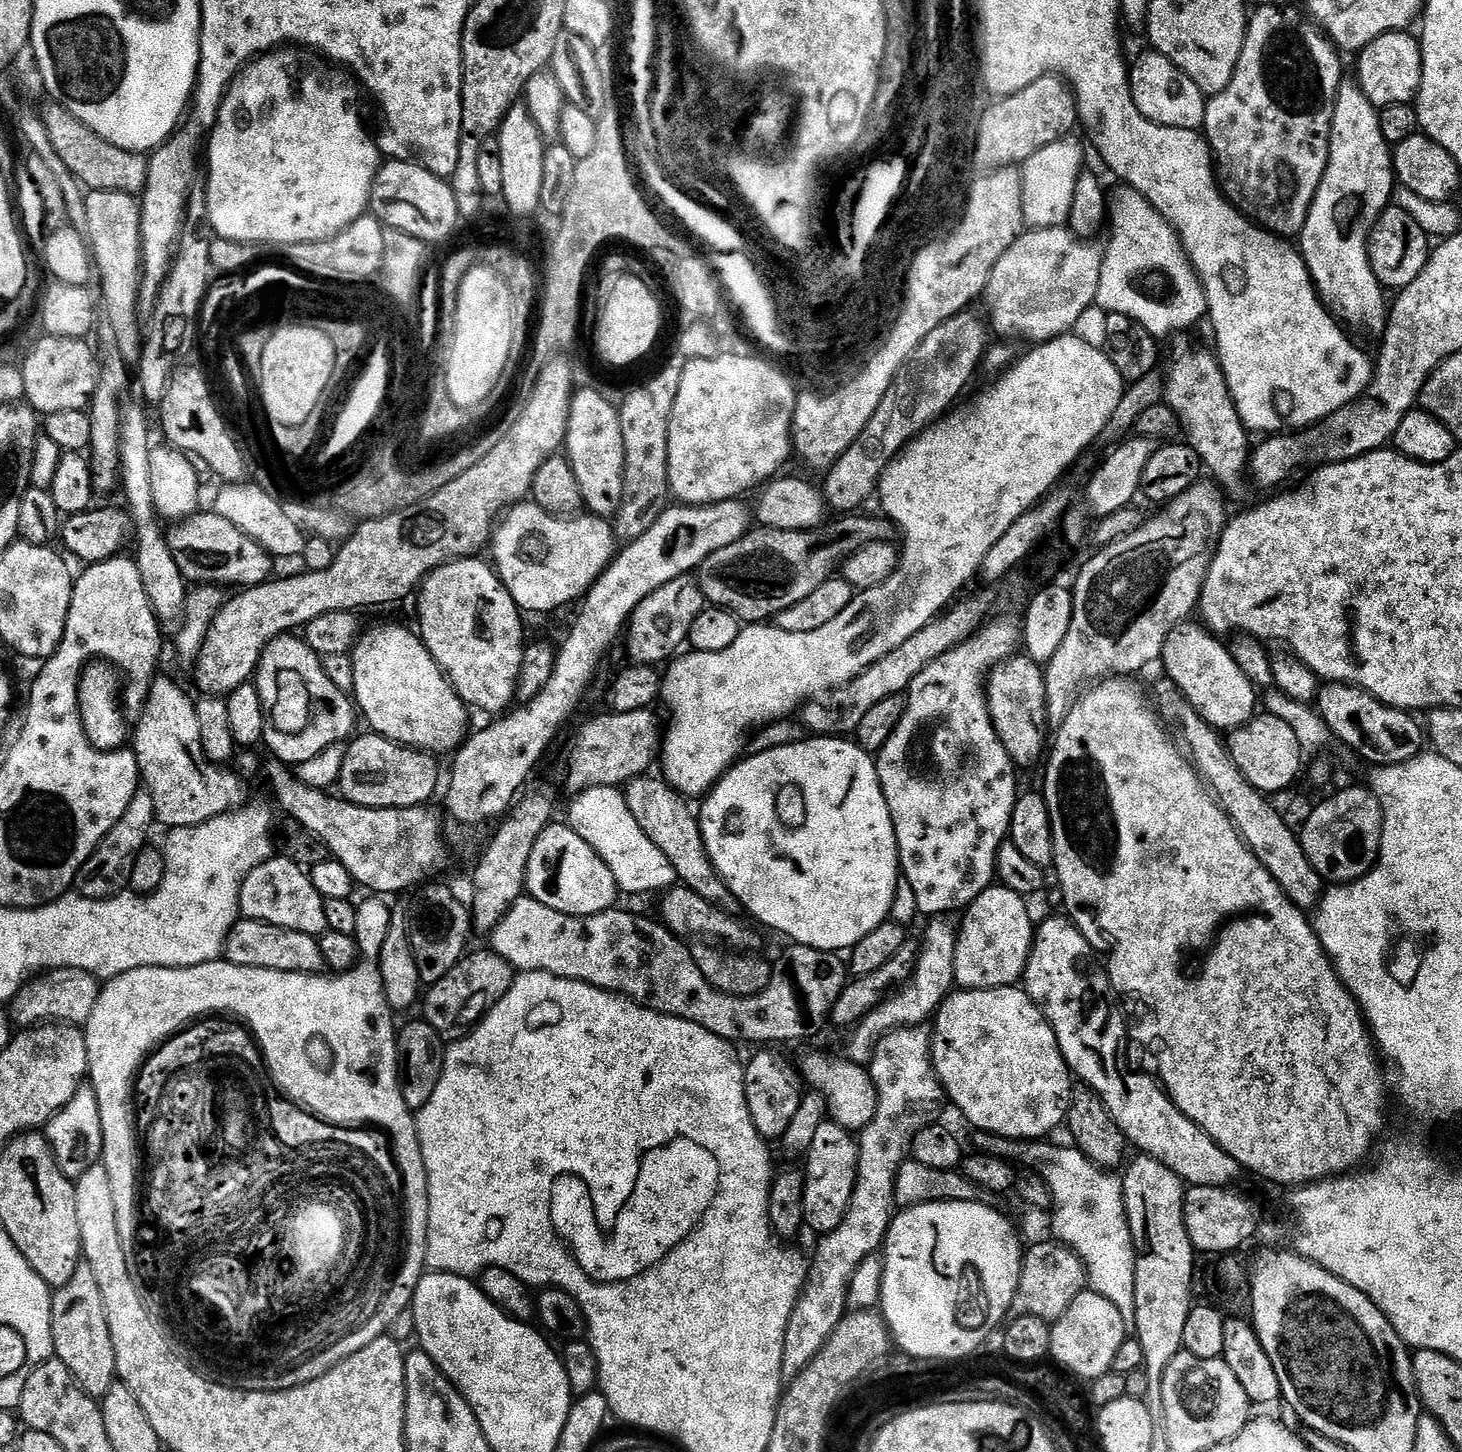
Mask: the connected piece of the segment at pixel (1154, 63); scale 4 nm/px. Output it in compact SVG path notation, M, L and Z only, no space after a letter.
M1148 50L1148 53L1130 68L1130 83L1134 106L1150 122L1161 124L1167 128L1175 128L1180 132L1195 132L1204 127L1204 106L1206 97L1198 85L1188 77L1170 58L1161 52Z

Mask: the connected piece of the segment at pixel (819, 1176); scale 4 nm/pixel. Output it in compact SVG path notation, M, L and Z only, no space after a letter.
M834 1122L821 1123L814 1134L814 1142L806 1155L808 1176L804 1182L804 1222L819 1234L833 1232L844 1220L856 1185L856 1168L860 1150L853 1133L844 1131Z

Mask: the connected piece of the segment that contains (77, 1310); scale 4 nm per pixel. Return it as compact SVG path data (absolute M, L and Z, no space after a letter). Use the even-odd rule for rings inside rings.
M81 1262L74 1270L74 1278L70 1278L70 1282L66 1282L66 1286L55 1289L52 1298L52 1329L54 1330L55 1359L64 1363L66 1370L70 1370L70 1374L88 1396L97 1400L103 1399L117 1379L114 1342L110 1338L109 1323L106 1322L102 1292L98 1290L97 1279L94 1278L94 1272L89 1264Z

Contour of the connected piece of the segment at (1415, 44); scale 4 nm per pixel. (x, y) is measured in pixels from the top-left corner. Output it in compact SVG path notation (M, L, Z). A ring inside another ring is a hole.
M1387 32L1370 42L1358 54L1360 60L1356 64L1355 79L1358 81L1362 94L1373 104L1377 110L1389 108L1395 104L1412 104L1420 95L1422 82L1422 54L1420 42L1415 35L1403 32Z

